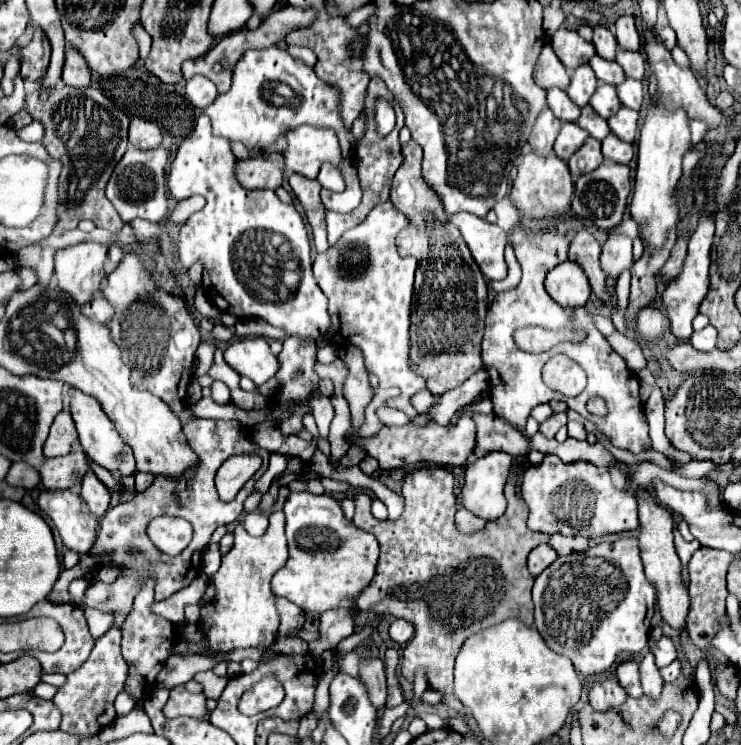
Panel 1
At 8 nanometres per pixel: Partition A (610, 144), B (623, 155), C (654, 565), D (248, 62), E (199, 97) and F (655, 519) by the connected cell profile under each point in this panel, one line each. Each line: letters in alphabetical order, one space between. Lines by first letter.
A B
C F
D
E

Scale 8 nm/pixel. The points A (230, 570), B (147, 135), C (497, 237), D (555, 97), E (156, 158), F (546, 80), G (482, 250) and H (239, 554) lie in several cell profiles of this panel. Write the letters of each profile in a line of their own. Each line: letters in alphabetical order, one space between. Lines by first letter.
A H
B
C G
D
E
F

